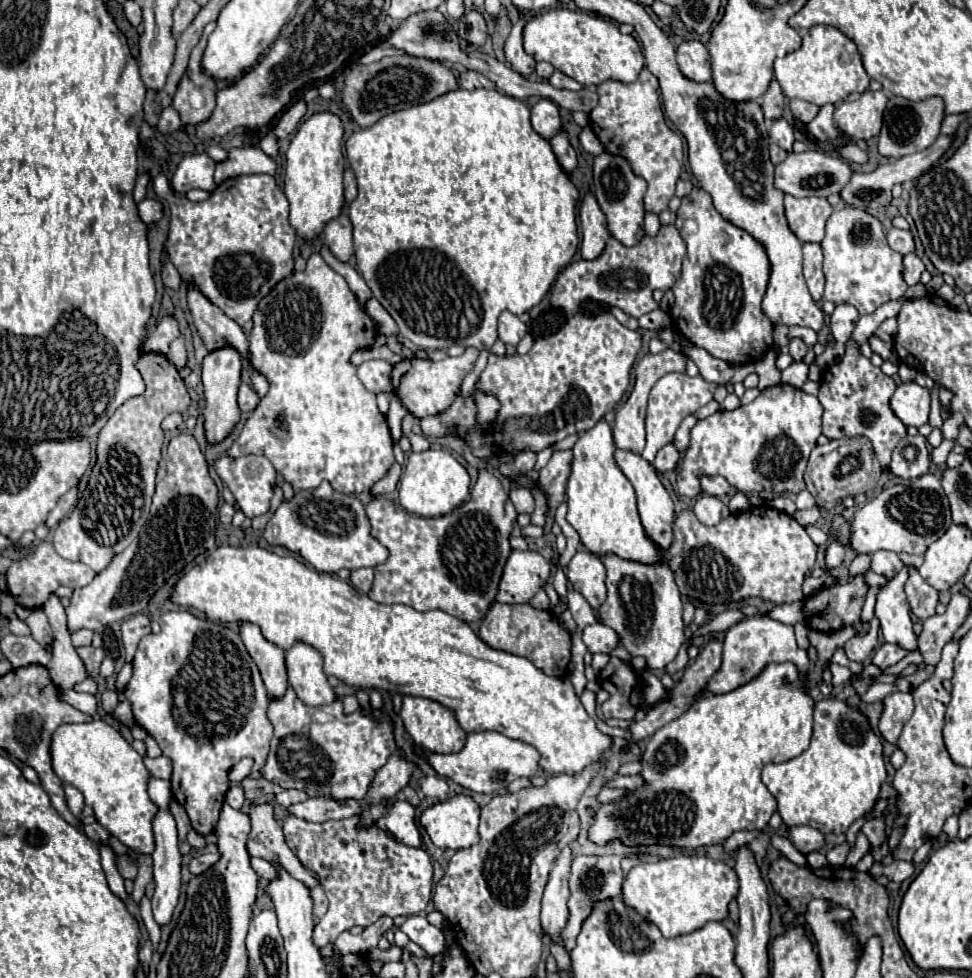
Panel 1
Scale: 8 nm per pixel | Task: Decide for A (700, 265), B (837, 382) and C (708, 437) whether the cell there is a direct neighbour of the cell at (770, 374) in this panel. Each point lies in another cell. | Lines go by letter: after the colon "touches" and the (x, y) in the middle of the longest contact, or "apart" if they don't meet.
A: touches (761, 355)
B: apart
C: touches (770, 386)

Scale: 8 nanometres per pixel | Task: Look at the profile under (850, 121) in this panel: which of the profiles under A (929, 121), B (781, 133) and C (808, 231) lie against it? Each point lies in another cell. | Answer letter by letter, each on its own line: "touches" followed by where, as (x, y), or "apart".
A: touches (883, 115)
B: apart
C: apart

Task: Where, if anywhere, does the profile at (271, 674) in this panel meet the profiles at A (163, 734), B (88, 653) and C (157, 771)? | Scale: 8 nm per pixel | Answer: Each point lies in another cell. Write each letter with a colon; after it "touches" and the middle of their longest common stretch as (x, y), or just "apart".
A: touches (256, 665)
B: apart
C: apart

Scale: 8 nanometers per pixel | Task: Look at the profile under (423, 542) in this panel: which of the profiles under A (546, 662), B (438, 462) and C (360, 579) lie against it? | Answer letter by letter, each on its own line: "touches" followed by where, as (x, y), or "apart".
A: touches (486, 613)
B: touches (433, 516)
C: touches (372, 582)

